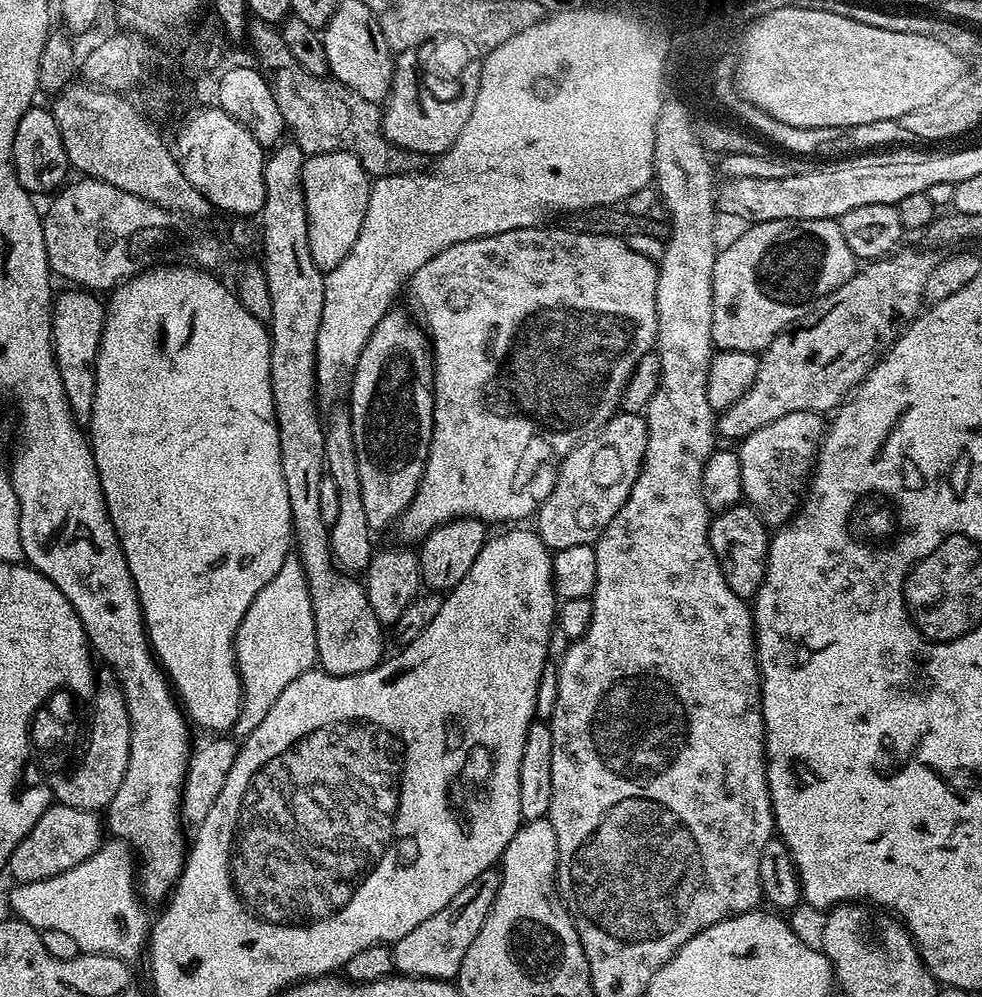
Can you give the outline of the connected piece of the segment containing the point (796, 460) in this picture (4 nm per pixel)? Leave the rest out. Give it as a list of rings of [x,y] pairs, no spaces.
[[[795,412],[770,422],[770,426],[762,426],[762,430],[754,430],[754,434],[739,441],[743,499],[769,529],[787,524],[801,507],[825,431],[826,420],[821,413]]]

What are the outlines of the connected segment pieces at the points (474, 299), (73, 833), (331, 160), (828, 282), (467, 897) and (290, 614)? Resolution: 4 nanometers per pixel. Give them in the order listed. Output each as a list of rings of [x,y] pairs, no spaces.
[[[537,226],[534,228],[519,228],[518,230],[506,230],[506,234],[494,234],[486,238],[474,238],[470,242],[458,242],[454,246],[450,246],[450,250],[442,250],[442,254],[437,257],[430,258],[430,262],[426,262],[426,266],[422,266],[412,276],[406,285],[408,291],[408,304],[417,312],[418,315],[424,316],[422,321],[423,327],[426,329],[426,335],[432,346],[432,401],[434,402],[434,414],[432,415],[432,441],[430,442],[430,450],[426,458],[426,466],[424,467],[424,477],[418,486],[418,490],[414,494],[414,498],[410,502],[410,506],[397,519],[394,525],[394,531],[401,536],[401,541],[419,542],[425,536],[429,536],[439,524],[445,524],[451,520],[457,520],[463,516],[469,516],[475,520],[483,520],[485,525],[504,524],[500,526],[508,526],[513,522],[524,522],[524,519],[535,517],[540,511],[540,504],[546,502],[546,498],[550,494],[550,490],[554,490],[555,475],[548,474],[544,476],[544,472],[551,473],[553,469],[564,461],[566,454],[570,454],[570,450],[574,450],[587,437],[599,432],[601,426],[616,415],[620,407],[620,399],[624,393],[626,382],[630,378],[630,374],[634,372],[634,366],[638,366],[638,358],[642,358],[642,354],[653,351],[656,347],[656,269],[657,261],[651,255],[643,256],[638,254],[636,246],[629,243],[627,239],[618,237],[603,236],[598,233],[574,233],[568,232],[559,226]]]
[[[53,802],[42,818],[34,822],[34,830],[30,830],[30,834],[26,834],[26,838],[14,846],[6,871],[13,876],[17,885],[50,879],[90,858],[105,840],[106,824],[97,813],[74,810],[74,806]]]
[[[332,152],[320,153],[308,156],[302,166],[302,190],[306,194],[306,218],[308,219],[308,237],[310,238],[310,258],[314,258],[314,266],[318,266],[320,271],[327,274],[330,270],[334,270],[342,262],[342,258],[346,258],[346,254],[350,254],[350,250],[354,246],[354,242],[358,239],[358,230],[362,230],[362,218],[366,218],[366,206],[370,202],[370,190],[372,189],[372,180],[363,163],[352,153]]]
[[[775,220],[761,224],[748,224],[745,232],[737,240],[732,240],[728,245],[721,247],[716,253],[714,262],[714,326],[712,327],[712,342],[719,351],[742,350],[743,352],[764,351],[774,342],[774,338],[786,328],[791,328],[797,320],[808,313],[809,308],[815,308],[824,297],[829,296],[838,286],[842,286],[858,270],[858,258],[846,246],[846,238],[842,238],[842,230],[835,220]]]
[[[489,870],[478,874],[478,878],[474,878],[474,882],[466,886],[466,890],[458,890],[458,894],[454,894],[454,898],[450,898],[450,903],[442,906],[438,914],[414,926],[410,934],[402,934],[402,938],[391,945],[393,969],[401,976],[455,981],[460,973],[462,958],[466,958],[466,950],[470,950],[470,942],[478,938],[482,922],[486,922],[486,914],[490,914],[494,906],[499,885],[499,871]]]
[[[290,554],[286,562],[282,562],[282,570],[258,590],[238,626],[235,645],[242,693],[235,731],[245,737],[270,714],[270,706],[278,702],[278,694],[303,672],[313,671],[317,663],[312,599],[302,562],[295,555]]]

